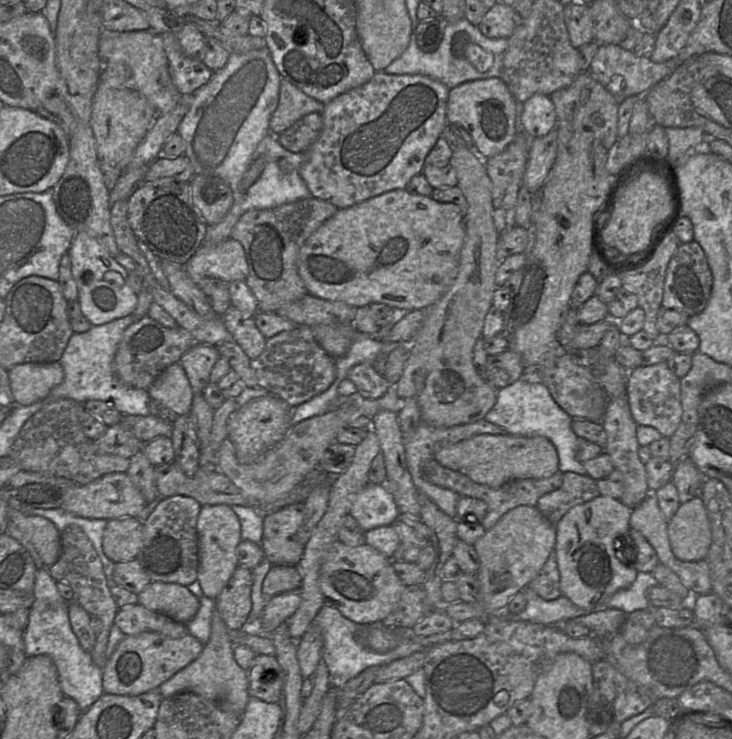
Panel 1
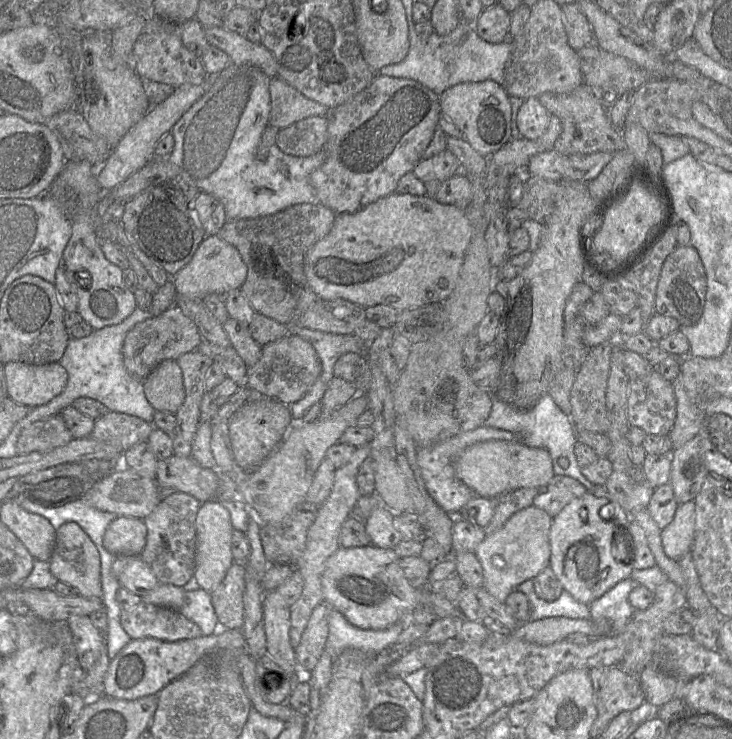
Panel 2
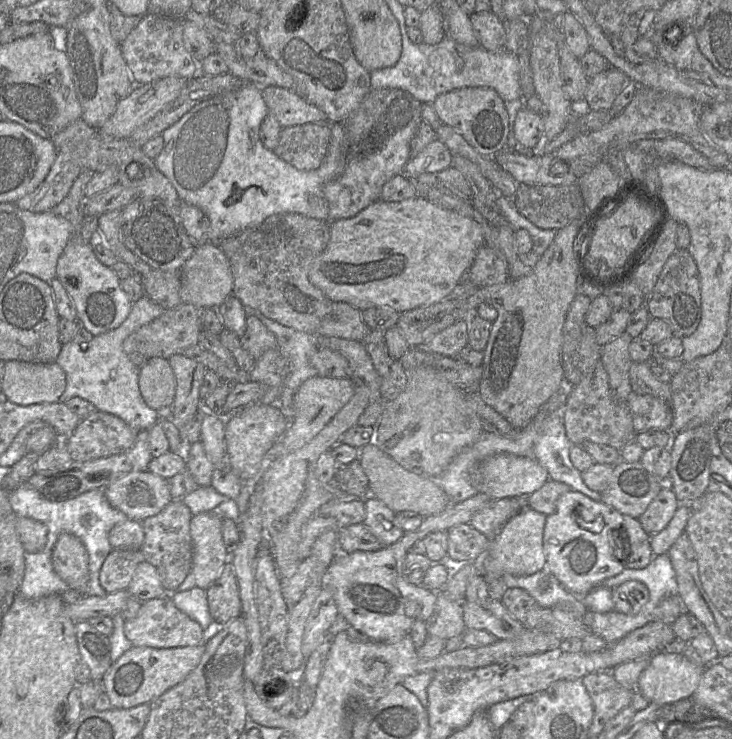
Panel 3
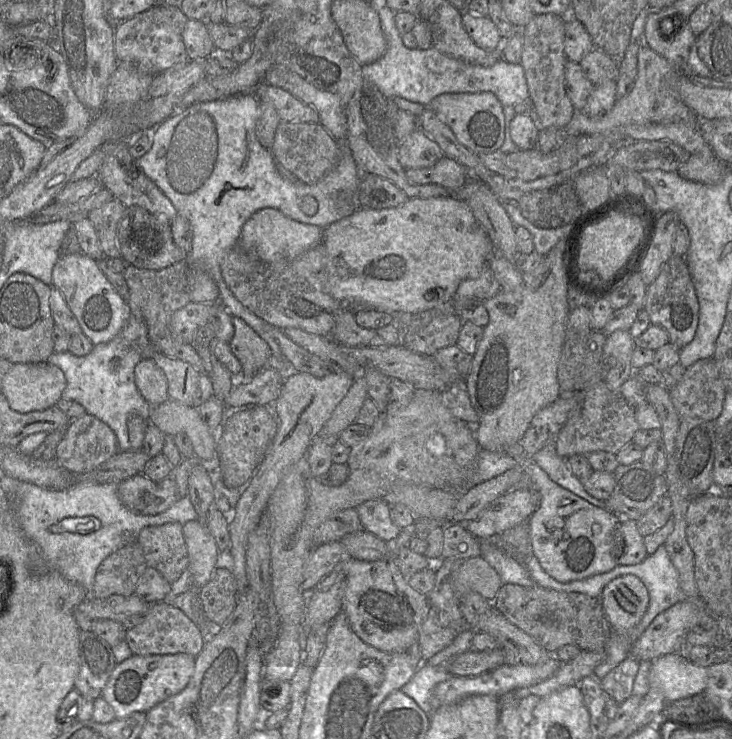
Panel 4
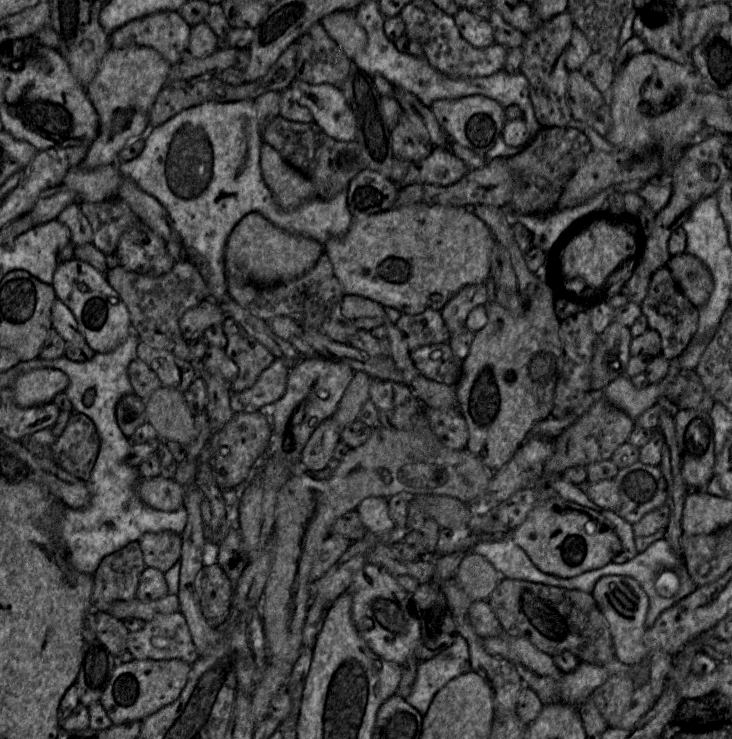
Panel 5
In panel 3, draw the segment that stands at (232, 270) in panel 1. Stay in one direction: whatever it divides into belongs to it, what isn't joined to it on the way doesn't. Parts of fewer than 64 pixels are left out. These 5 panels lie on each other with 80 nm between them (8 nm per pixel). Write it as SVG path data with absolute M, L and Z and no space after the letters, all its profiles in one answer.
M205 242L197 246L179 270L180 298L182 303L201 309L220 305L233 293L234 278L229 259L218 243Z

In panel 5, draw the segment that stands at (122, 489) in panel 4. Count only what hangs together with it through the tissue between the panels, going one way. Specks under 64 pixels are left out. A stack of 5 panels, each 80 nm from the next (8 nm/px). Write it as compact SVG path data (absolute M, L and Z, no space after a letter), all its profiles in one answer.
M161 476L141 478L137 485L137 493L146 505L165 512L176 511L184 505L185 491L175 479Z

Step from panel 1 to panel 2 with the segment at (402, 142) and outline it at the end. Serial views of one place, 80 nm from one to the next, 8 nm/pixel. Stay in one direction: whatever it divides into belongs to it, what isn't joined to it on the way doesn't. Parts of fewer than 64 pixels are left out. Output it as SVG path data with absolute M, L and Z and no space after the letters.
M376 74L368 87L357 93L347 102L328 109L326 118L328 124L328 138L320 150L325 152L325 161L310 174L310 183L314 187L317 196L324 206L333 210L336 214L353 213L368 204L395 192L400 178L408 172L412 172L417 163L422 159L424 151L429 146L441 116L440 97L437 93L421 83L407 78L395 78Z

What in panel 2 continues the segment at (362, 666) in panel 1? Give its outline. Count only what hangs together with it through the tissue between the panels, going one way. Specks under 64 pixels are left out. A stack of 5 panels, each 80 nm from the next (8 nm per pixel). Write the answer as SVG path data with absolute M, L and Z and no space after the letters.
M332 608L328 618L328 639L326 649L334 657L353 649L369 657L374 657L394 646L403 631L401 623L386 629L361 629L351 624L343 614Z

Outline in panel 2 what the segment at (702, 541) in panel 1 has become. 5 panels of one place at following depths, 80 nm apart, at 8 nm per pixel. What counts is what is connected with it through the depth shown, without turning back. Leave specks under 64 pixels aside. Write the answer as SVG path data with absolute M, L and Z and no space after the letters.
M695 501L680 504L675 516L661 532L661 539L666 555L679 561L691 552L695 529Z

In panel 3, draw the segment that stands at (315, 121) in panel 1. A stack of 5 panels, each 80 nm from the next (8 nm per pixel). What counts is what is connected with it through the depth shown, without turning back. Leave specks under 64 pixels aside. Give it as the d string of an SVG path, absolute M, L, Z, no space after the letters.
M329 121L286 126L281 129L274 152L299 170L315 170L327 154L330 138Z

